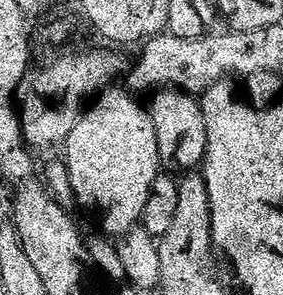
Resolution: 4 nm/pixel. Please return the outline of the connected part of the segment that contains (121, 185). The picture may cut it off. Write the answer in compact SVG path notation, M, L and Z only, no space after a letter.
M111 85L98 92L93 102L79 114L64 144L64 162L68 169L70 188L74 190L74 203L82 206L98 222L97 230L107 237L122 237L135 228L142 218L144 201L148 201L150 196L152 181L160 173L156 129L152 129L149 110L143 104L141 107L129 90L119 87Z

